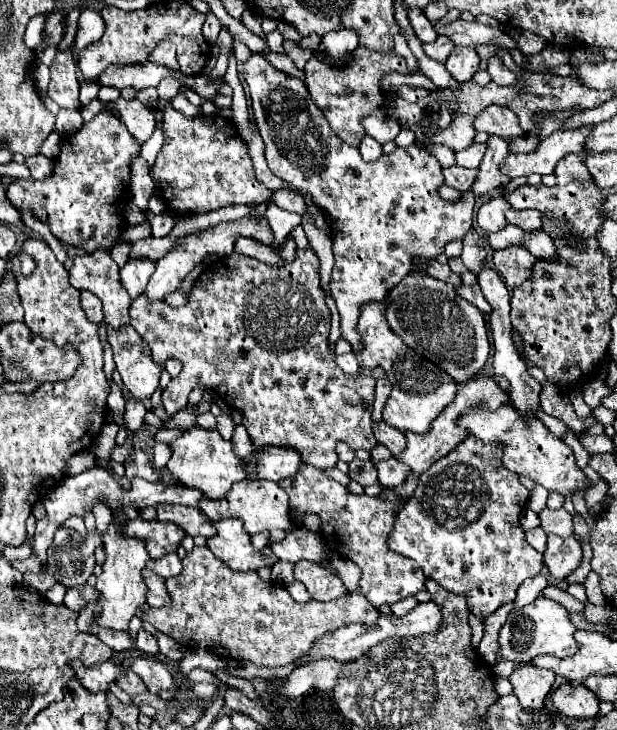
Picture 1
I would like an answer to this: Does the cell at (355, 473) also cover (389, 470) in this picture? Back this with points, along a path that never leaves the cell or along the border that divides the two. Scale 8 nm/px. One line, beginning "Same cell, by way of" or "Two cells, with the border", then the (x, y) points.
Two cells, with the border (371, 461), (374, 464), (374, 467), (377, 469), (379, 482)

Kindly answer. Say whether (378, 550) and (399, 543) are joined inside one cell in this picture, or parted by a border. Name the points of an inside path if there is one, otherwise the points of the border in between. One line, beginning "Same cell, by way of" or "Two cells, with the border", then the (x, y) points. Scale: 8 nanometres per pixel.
Two cells, with the border (396, 516), (394, 529), (392, 529), (387, 540), (388, 549), (398, 555), (404, 555), (404, 557), (412, 559), (412, 561), (418, 564)

